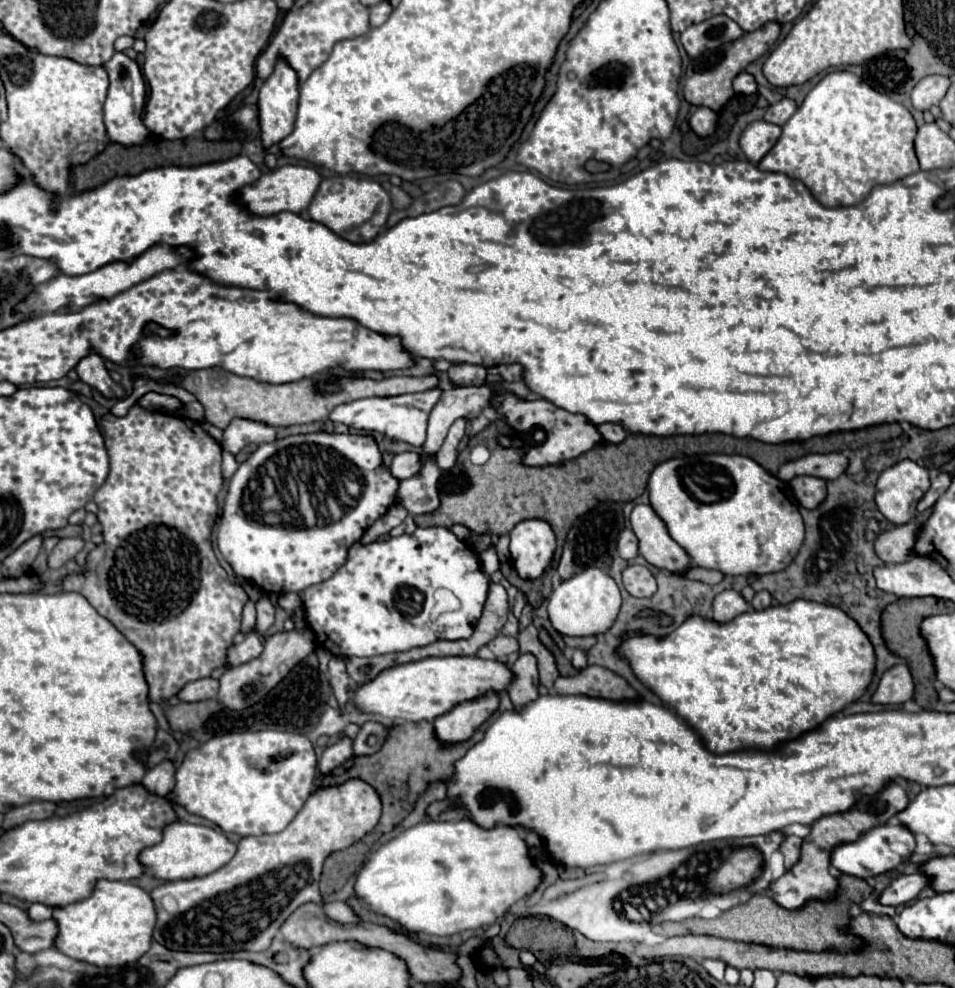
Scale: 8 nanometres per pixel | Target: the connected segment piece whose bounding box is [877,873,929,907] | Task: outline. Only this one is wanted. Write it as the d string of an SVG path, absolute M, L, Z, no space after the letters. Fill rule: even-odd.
M921 873L917 875L903 875L903 877L897 877L891 881L891 885L887 889L883 889L883 893L879 893L877 901L881 905L891 905L891 907L897 907L897 905L905 905L909 901L913 901L919 891L923 887L929 885L929 879Z

